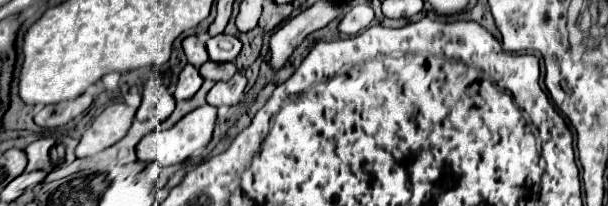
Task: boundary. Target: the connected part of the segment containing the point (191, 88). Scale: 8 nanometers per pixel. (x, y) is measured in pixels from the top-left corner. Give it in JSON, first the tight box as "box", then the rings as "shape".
{"box":[175,64,203,100],"shape":[[[187,64],[181,74],[179,74],[179,82],[177,82],[177,88],[175,88],[175,100],[187,100],[191,96],[197,94],[197,90],[201,88],[203,84],[203,78],[199,74],[199,70],[193,66],[193,64]]]}

